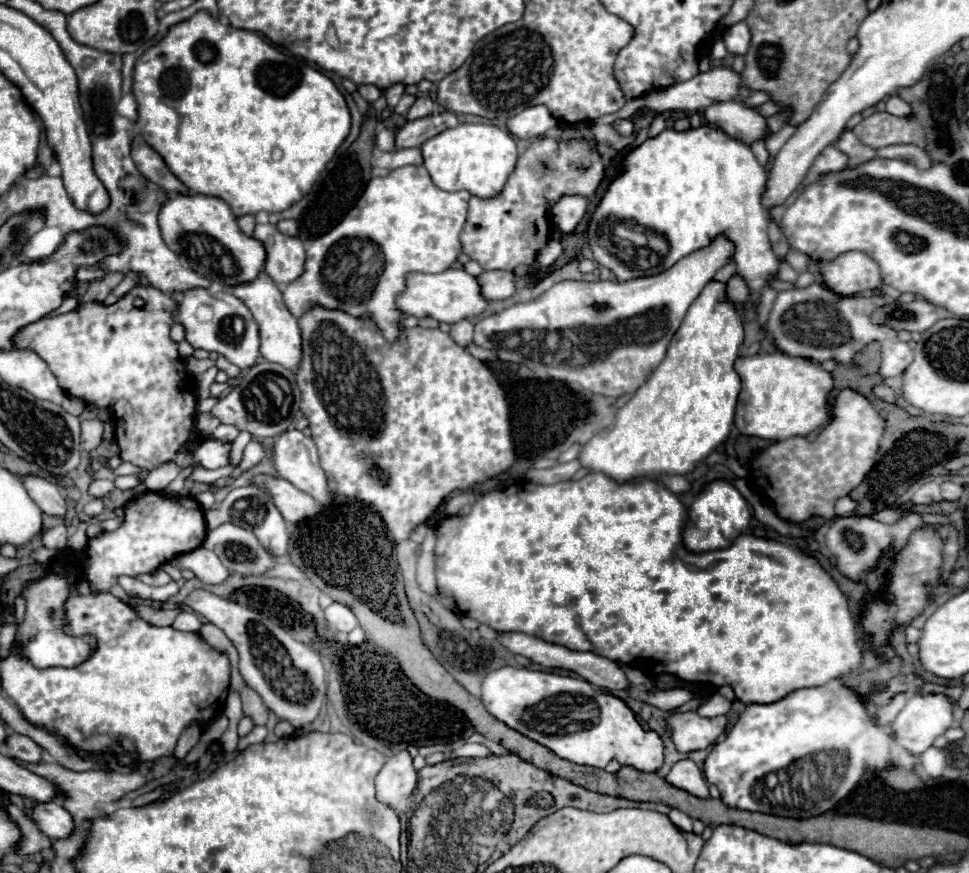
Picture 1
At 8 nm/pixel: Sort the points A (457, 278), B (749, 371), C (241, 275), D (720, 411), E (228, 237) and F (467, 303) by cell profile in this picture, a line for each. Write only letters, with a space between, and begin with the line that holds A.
A F
B
C E
D

